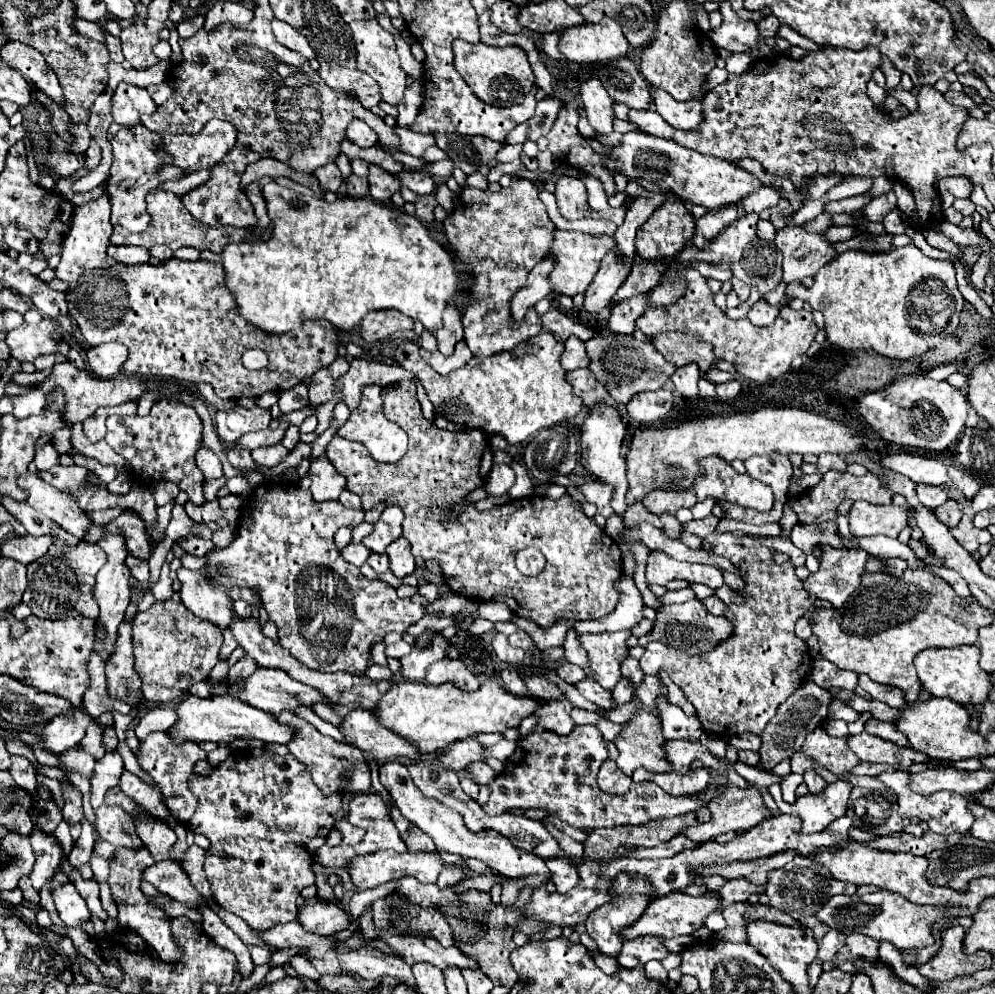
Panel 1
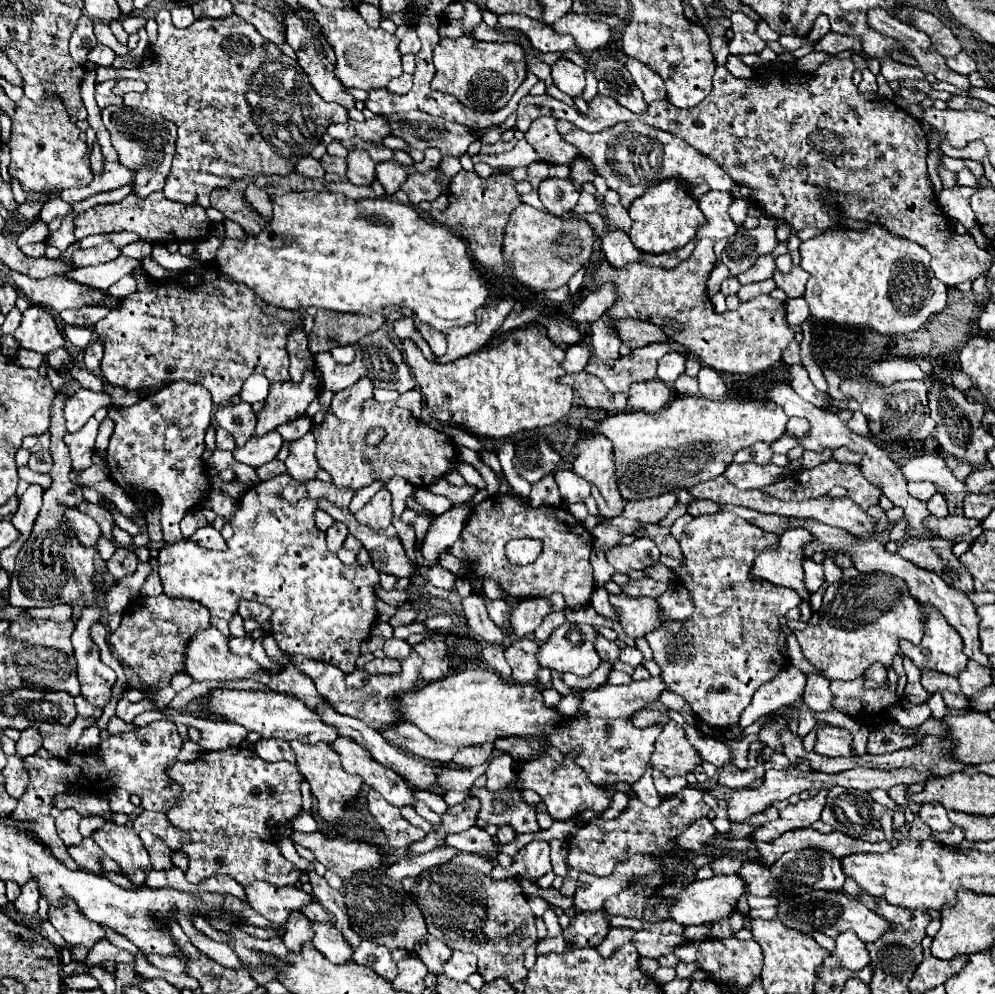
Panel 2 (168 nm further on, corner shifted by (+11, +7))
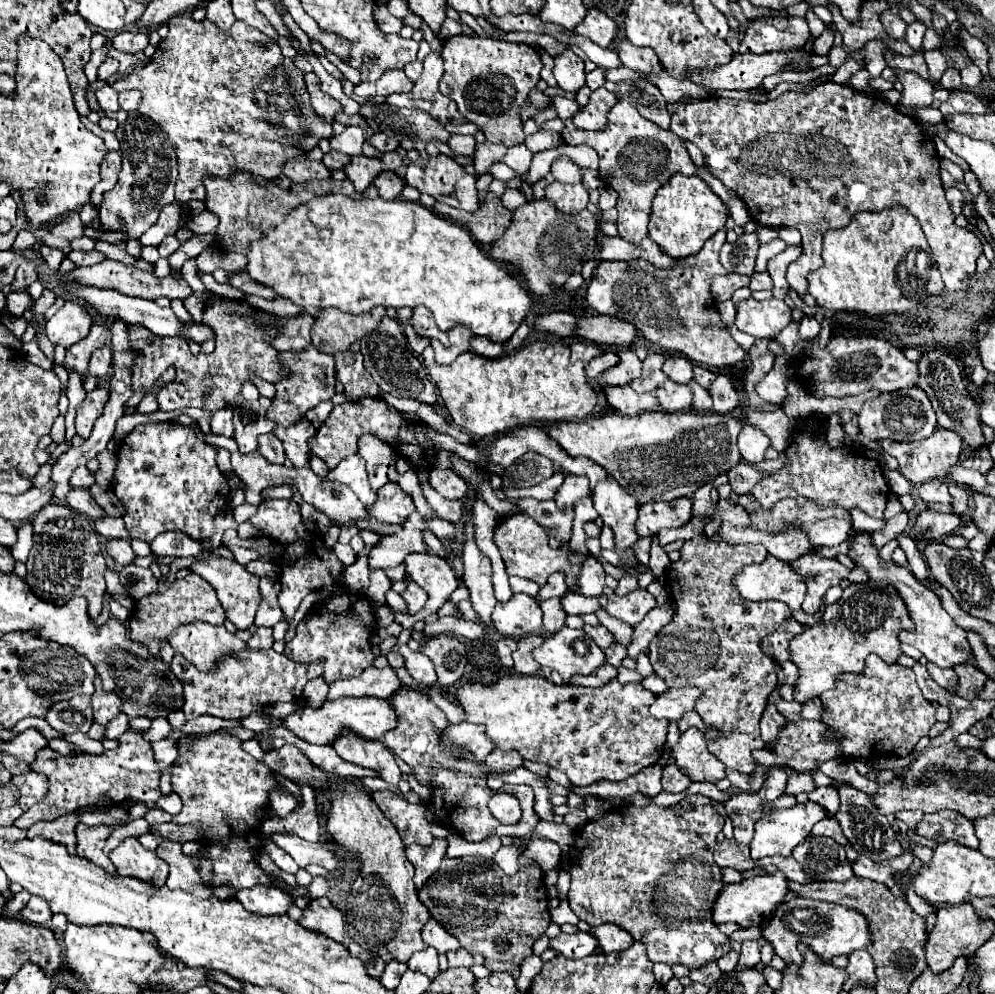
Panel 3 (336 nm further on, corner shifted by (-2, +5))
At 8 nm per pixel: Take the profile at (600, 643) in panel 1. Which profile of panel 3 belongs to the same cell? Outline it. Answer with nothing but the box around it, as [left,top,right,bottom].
[533,628,605,682]

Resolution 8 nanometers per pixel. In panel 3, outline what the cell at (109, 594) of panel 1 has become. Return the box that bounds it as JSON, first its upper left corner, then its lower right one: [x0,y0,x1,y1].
[91,676,121,724]

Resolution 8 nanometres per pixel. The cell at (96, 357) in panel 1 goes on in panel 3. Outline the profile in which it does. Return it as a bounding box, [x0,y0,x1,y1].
[87,346,111,378]

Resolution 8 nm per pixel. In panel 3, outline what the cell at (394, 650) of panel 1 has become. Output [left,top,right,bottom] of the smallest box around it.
[399,644,437,686]

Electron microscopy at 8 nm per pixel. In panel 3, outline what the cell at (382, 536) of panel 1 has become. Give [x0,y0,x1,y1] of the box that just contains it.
[367,484,415,524]

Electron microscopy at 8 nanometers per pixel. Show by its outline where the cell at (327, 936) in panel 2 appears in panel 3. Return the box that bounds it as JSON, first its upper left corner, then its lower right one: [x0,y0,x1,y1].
[301,896,345,942]

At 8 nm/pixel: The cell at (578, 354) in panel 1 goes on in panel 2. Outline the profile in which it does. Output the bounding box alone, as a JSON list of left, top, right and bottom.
[562,346,592,372]

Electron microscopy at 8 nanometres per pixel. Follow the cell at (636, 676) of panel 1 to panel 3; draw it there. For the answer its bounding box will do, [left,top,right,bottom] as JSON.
[583,626,615,650]

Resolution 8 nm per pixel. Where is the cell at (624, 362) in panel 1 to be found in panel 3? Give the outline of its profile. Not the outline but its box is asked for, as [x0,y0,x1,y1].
[629,352,667,392]

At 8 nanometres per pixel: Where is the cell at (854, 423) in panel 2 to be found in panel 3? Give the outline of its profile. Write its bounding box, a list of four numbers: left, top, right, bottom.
[877,430,961,484]

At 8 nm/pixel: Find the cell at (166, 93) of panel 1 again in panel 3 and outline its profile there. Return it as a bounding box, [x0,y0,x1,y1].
[119,90,141,110]

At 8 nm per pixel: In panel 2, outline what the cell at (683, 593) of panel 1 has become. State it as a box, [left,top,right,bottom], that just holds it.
[622,578,666,598]

